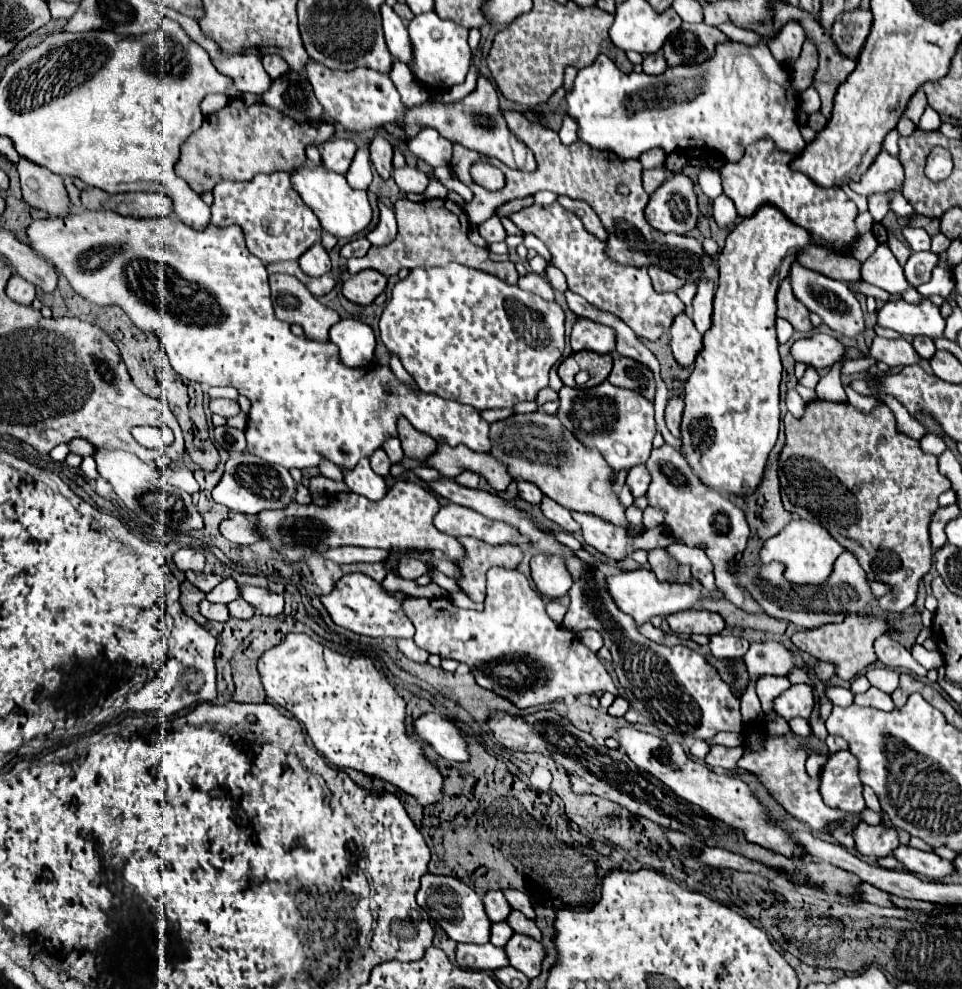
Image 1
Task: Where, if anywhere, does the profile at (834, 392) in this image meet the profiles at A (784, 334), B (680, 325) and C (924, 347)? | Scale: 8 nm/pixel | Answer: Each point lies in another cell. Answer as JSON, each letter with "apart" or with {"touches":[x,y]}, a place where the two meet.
{"A":"apart","B":"apart","C":"apart"}

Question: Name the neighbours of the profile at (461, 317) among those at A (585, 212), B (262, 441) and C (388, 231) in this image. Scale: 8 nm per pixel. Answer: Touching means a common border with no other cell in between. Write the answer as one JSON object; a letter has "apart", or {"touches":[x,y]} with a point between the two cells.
{"A":"apart","B":{"touches":[470,406]},"C":"apart"}

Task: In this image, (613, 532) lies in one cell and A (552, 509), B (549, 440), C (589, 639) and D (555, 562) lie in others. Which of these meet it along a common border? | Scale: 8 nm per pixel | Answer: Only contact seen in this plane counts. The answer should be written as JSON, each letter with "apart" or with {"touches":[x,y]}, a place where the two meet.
{"A":{"touches":[575,520]},"B":{"touches":[604,520]},"C":"apart","D":"apart"}

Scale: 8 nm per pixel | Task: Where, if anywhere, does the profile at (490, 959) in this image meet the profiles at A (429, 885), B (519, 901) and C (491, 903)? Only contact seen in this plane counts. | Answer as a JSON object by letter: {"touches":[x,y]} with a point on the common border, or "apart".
{"A":{"touches":[473,943]},"B":"apart","C":"apart"}

